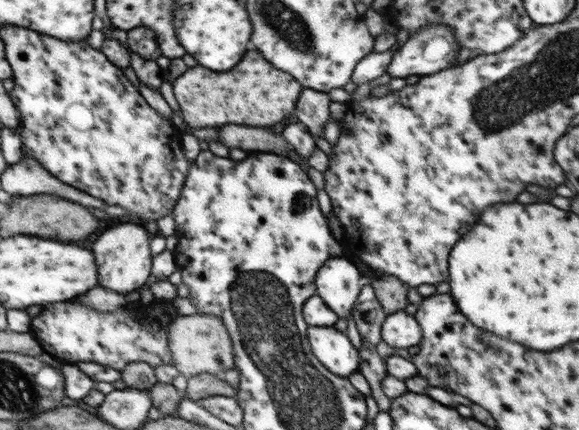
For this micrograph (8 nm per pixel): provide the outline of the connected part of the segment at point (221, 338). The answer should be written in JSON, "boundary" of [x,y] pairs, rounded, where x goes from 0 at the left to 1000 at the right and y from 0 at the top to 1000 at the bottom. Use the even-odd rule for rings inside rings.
{"boundary":[[[363,730],[311,733],[294,753],[292,807],[297,849],[321,877],[380,867],[404,856],[404,807],[383,742]]]}

